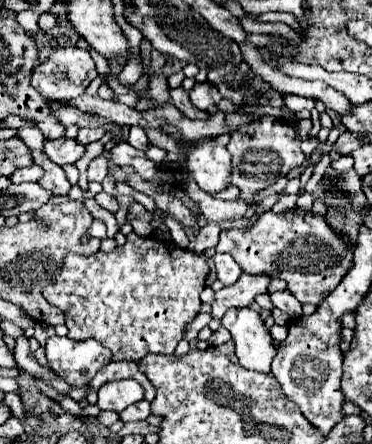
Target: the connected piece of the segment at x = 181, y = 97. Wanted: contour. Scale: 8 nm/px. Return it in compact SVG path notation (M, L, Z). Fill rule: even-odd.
M178 87L178 89L170 89L170 97L172 97L174 105L176 105L188 119L200 119L200 121L206 121L206 119L210 117L210 113L200 111L200 109L196 109L196 107L192 105L188 93L186 93L182 87Z

